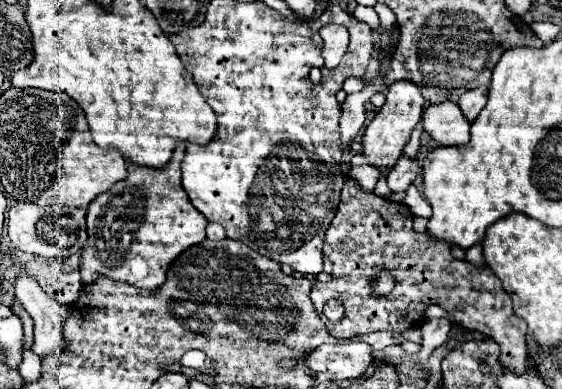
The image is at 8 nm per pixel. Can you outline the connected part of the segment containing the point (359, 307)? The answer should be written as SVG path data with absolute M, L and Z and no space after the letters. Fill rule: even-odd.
M346 179L336 217L330 223L324 241L324 257L328 257L334 267L332 281L314 283L310 293L318 313L330 297L344 303L344 319L334 327L326 321L326 327L336 335L336 339L350 339L372 331L416 327L418 321L424 319L424 309L430 303L436 303L466 329L492 337L500 345L502 365L512 371L524 371L528 357L524 339L526 323L514 315L512 301L502 289L500 279L486 265L476 267L468 261L454 259L448 243L414 233L412 219L414 217L406 205L388 203L388 199L364 191L356 179ZM382 267L394 271L396 287L386 297L372 297L370 277Z

